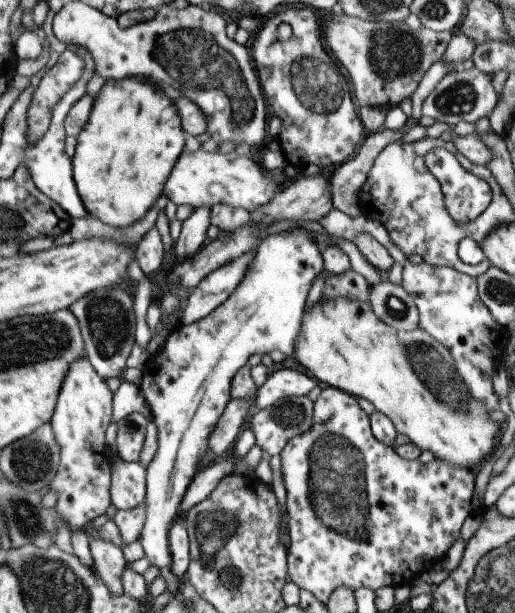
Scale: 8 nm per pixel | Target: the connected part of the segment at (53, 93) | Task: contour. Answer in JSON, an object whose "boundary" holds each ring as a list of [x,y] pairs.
{"boundary":[[[65,48],[47,70],[30,104],[29,132],[33,143],[47,132],[52,106],[70,89],[81,73],[82,60],[71,48]]]}

